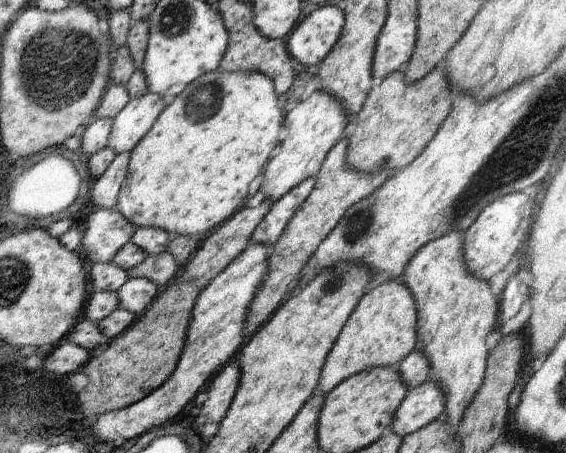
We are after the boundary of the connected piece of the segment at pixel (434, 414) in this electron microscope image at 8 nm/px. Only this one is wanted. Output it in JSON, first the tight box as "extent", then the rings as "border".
{"extent":[389,380,446,437],"border":[[[427,380],[415,388],[409,388],[407,396],[394,414],[389,430],[400,437],[420,430],[444,416],[446,398],[444,388],[436,380]]]}

